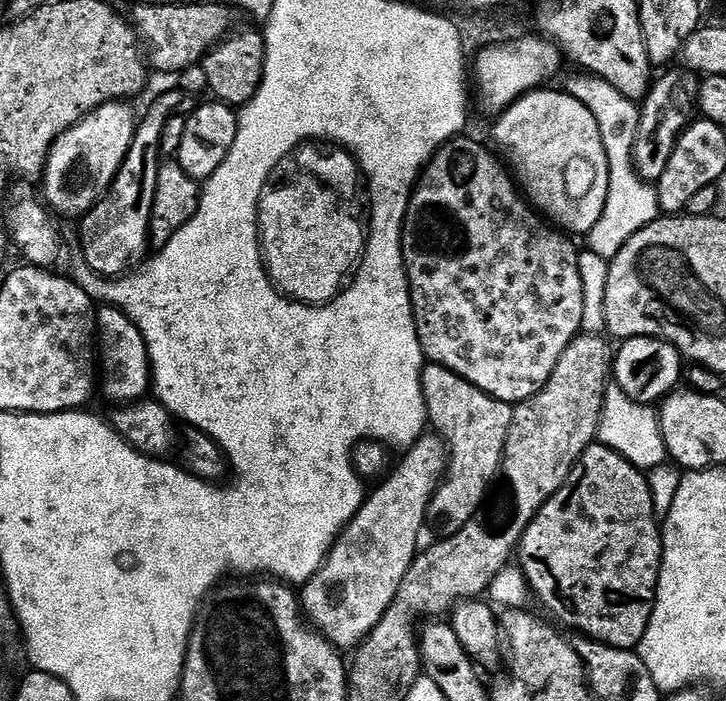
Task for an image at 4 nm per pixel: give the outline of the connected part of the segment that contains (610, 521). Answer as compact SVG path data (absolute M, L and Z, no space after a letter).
M592 443L580 456L576 469L568 475L568 481L545 502L542 510L536 513L527 528L523 529L518 545L518 564L524 569L524 577L532 587L535 599L537 601L540 599L566 627L580 632L576 634L589 640L597 640L600 644L608 644L612 648L635 649L646 634L646 628L652 617L652 607L656 605L660 564L664 561L664 538L661 521L659 519L656 521L656 500L652 497L652 488L644 476L647 475L641 469L635 468L629 460L622 458L622 454L610 450L605 444Z

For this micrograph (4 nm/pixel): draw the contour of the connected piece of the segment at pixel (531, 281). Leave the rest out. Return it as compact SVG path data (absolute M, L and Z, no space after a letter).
M464 139L449 140L436 153L426 169L422 183L415 189L417 190L416 204L420 207L420 245L417 246L416 253L413 256L411 253L410 256L410 283L419 303L420 300L424 303L420 342L431 363L446 366L450 371L466 378L466 382L478 386L478 390L515 406L523 404L532 396L537 396L547 386L548 379L554 374L562 354L570 346L574 337L581 335L583 328L580 327L584 324L584 276L580 273L580 256L576 253L575 246L571 244L572 240L560 228L549 223L525 199L513 173L511 171L508 173L500 165L499 158L486 145L479 144L476 140Z

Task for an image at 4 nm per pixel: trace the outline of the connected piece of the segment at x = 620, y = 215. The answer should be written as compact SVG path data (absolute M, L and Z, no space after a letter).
M580 75L584 76L572 76L569 78L566 92L582 101L593 112L594 118L602 130L602 140L606 146L608 161L610 162L610 190L606 200L606 210L602 212L602 218L598 220L598 226L594 226L586 235L586 241L588 241L589 250L594 255L601 256L604 262L611 262L626 246L626 242L630 242L630 238L634 238L634 234L638 234L638 230L642 230L650 222L660 219L662 215L660 194L649 181L643 180L639 172L636 171L636 139L640 129L641 113L637 101L626 98L618 90L614 90L614 86L610 86L610 82L606 82L601 76Z

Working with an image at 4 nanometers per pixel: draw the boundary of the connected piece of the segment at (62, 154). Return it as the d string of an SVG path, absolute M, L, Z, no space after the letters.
M128 102L104 104L57 140L46 165L46 200L57 213L69 212L72 216L80 216L111 193L120 167L126 162L136 140L138 116L136 118L130 105Z

